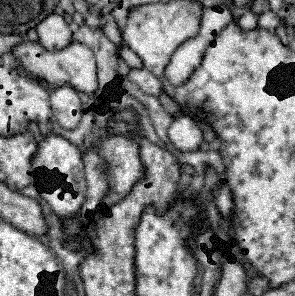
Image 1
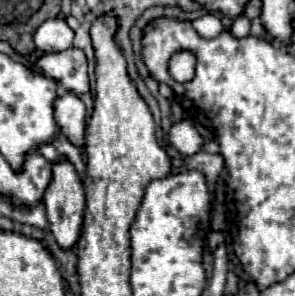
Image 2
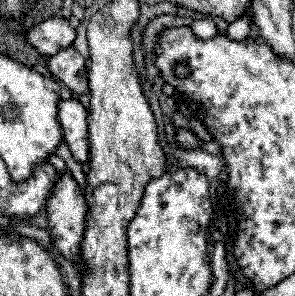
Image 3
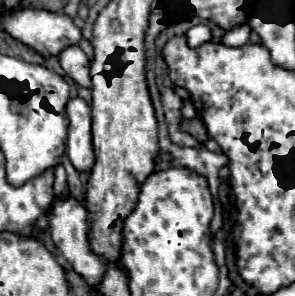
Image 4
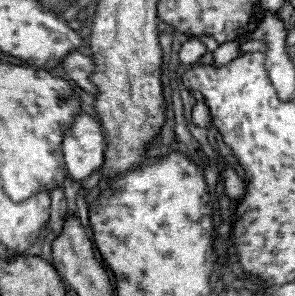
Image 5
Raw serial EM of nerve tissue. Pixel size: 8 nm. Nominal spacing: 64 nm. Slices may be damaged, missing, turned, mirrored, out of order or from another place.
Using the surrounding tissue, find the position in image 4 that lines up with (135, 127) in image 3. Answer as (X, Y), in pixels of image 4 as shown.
(133, 122)

